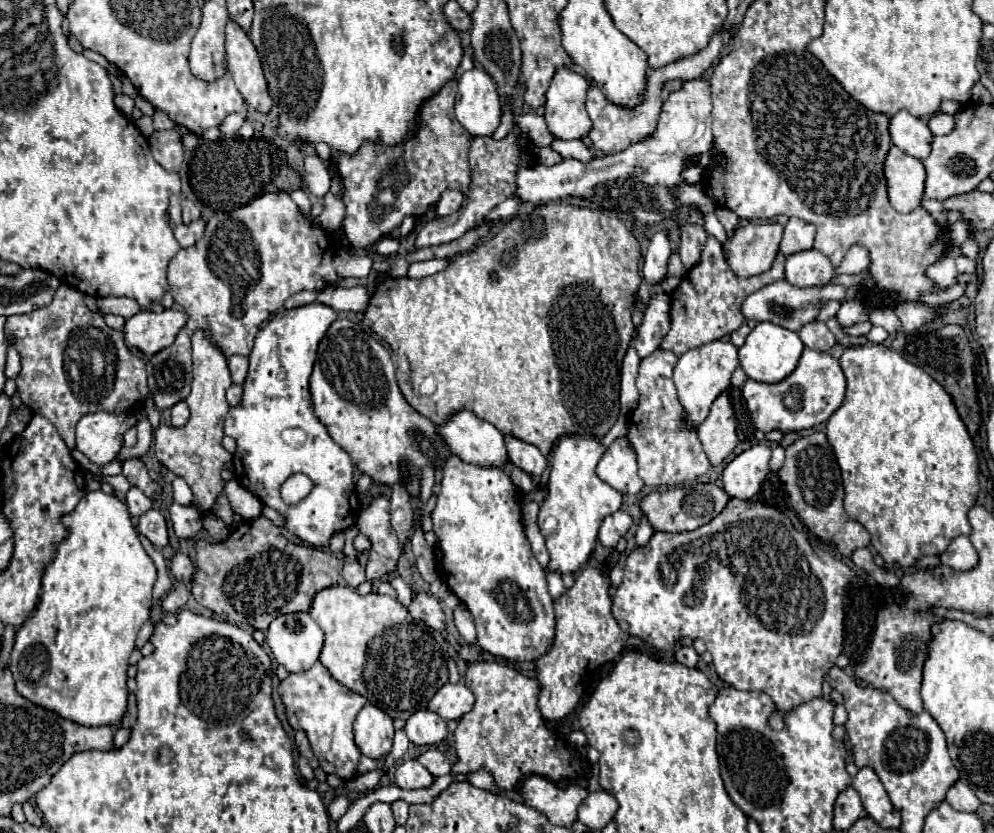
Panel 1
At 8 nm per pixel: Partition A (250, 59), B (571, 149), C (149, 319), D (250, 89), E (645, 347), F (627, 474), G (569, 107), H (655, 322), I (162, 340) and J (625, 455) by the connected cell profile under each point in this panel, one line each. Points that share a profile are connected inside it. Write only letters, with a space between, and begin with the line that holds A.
A D
B
C I
E H
F J
G

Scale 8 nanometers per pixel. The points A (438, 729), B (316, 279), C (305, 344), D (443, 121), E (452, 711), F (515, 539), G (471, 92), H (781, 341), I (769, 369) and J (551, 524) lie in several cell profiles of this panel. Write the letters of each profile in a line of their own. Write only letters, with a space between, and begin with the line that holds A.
A
B
C
D
E
F
G
H I
J

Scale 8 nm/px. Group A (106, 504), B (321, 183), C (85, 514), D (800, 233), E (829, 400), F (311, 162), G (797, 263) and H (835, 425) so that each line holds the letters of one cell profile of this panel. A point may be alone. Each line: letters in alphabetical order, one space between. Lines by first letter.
A C
B F
D
E
G
H

